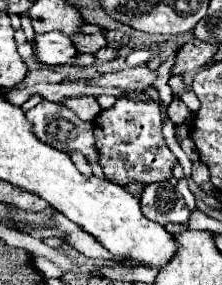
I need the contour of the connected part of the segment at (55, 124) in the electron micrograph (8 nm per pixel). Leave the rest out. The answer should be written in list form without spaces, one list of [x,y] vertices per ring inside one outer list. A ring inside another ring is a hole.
[[[43,100],[35,108],[27,110],[25,116],[33,126],[33,134],[45,144],[67,154],[81,152],[89,164],[99,160],[93,124],[79,120],[69,108]]]

